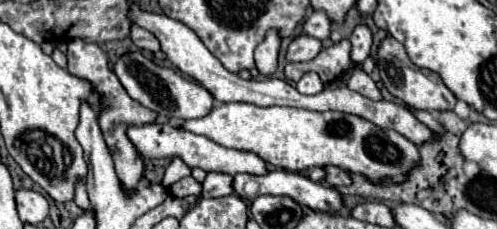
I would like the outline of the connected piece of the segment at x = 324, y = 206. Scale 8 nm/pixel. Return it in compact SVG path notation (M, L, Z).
M271 169L265 175L249 175L239 173L233 177L233 193L245 199L243 185L253 179L259 183L259 195L287 195L299 205L309 205L313 211L341 213L343 199L333 187L323 187L321 183L313 183L309 177L293 171Z

